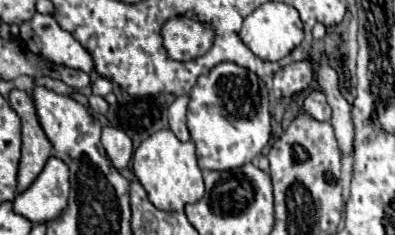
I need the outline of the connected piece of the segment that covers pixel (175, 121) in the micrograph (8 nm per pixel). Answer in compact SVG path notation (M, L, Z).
M182 95L178 97L170 109L168 109L168 119L170 119L170 131L180 139L180 141L190 141L190 133L186 127L186 107L188 107L188 97Z

